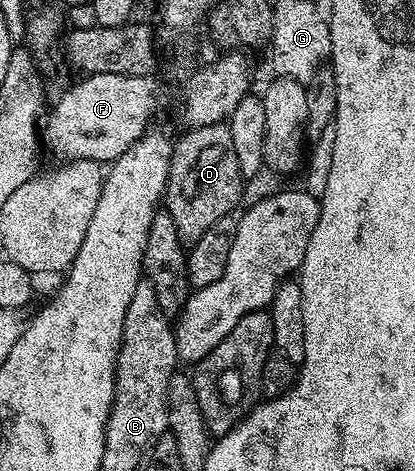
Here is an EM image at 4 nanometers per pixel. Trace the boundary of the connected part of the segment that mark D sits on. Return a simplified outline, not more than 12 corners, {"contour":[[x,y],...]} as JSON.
{"contour":[[226,122],[174,142],[164,208],[184,244],[239,209]]}

